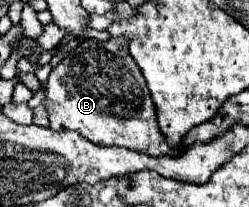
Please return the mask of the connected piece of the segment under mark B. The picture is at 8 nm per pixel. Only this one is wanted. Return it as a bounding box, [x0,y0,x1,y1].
[44,37,178,155]

